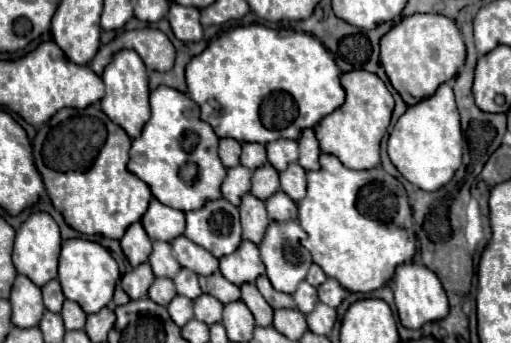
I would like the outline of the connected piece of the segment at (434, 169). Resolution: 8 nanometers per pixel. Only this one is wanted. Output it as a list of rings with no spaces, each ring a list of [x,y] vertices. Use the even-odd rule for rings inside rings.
[[[449,84],[439,86],[439,90],[431,98],[425,98],[419,104],[407,108],[407,112],[397,120],[389,136],[387,152],[401,176],[421,190],[435,192],[453,178],[453,174],[461,166],[463,132],[455,106],[455,96]]]

